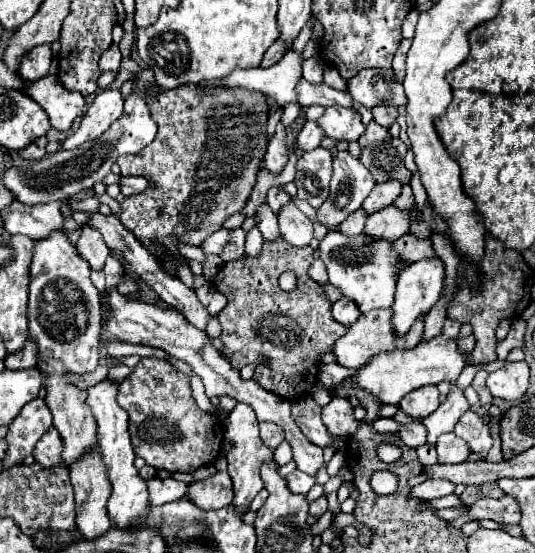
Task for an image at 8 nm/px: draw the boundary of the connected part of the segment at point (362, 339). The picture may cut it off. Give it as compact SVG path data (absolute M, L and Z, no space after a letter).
M372 310L368 314L362 314L358 318L358 322L354 322L346 334L342 338L336 340L334 344L334 356L336 356L336 362L346 366L346 368L358 368L358 366L364 366L372 356L380 354L380 352L392 352L392 350L404 350L404 348L414 348L420 338L422 338L422 328L424 328L424 322L422 318L410 328L410 332L402 338L398 338L394 332L392 332L392 324L390 324L390 316L392 316L392 310Z

